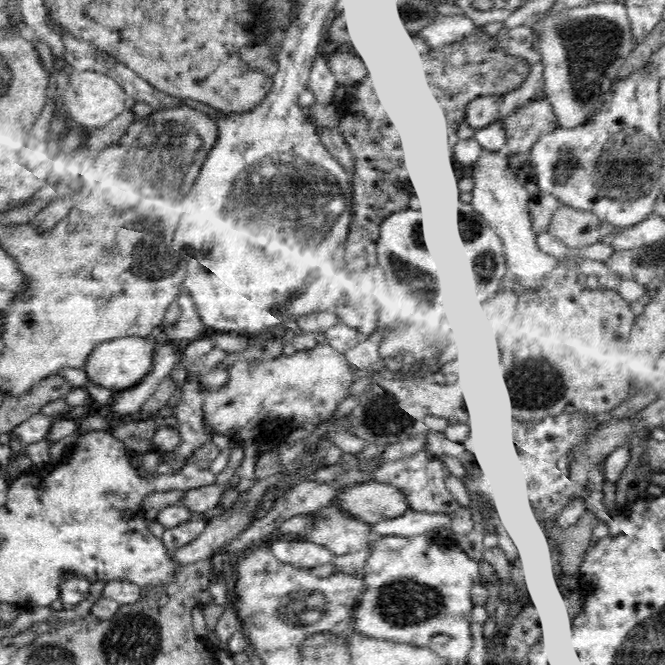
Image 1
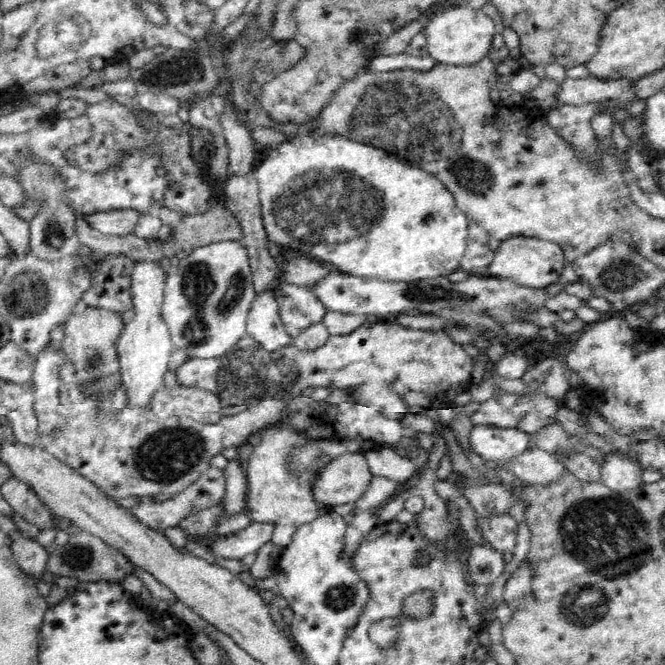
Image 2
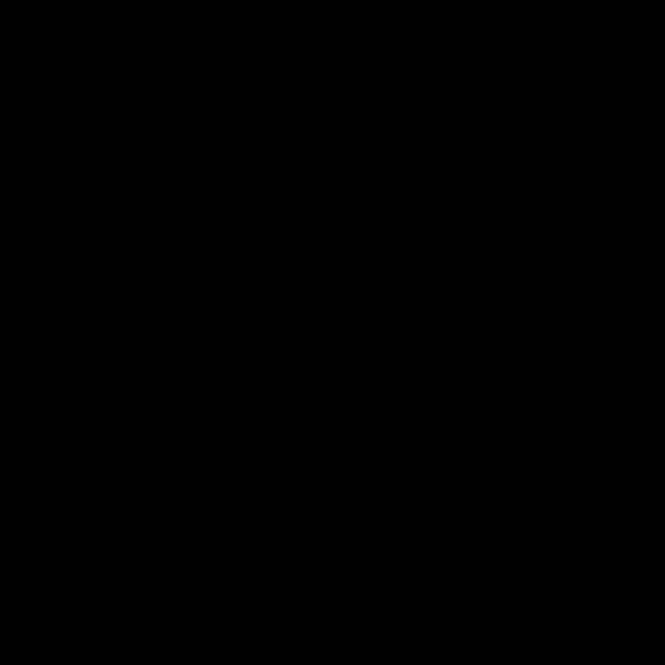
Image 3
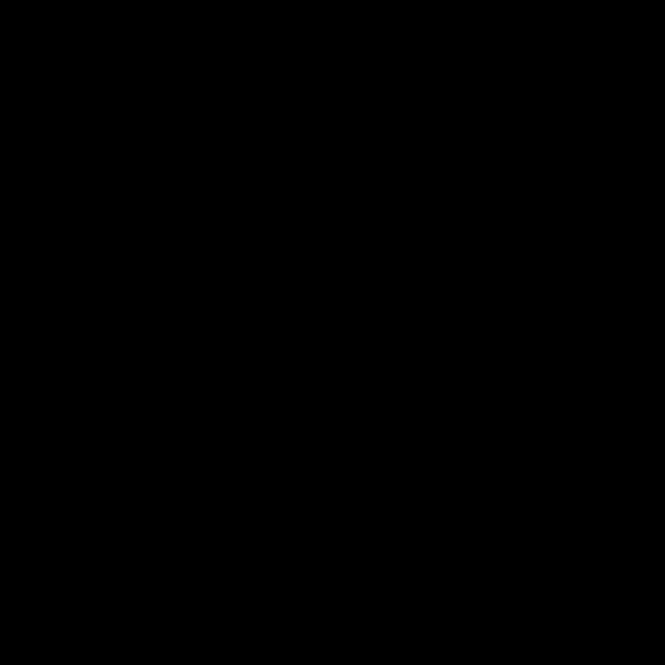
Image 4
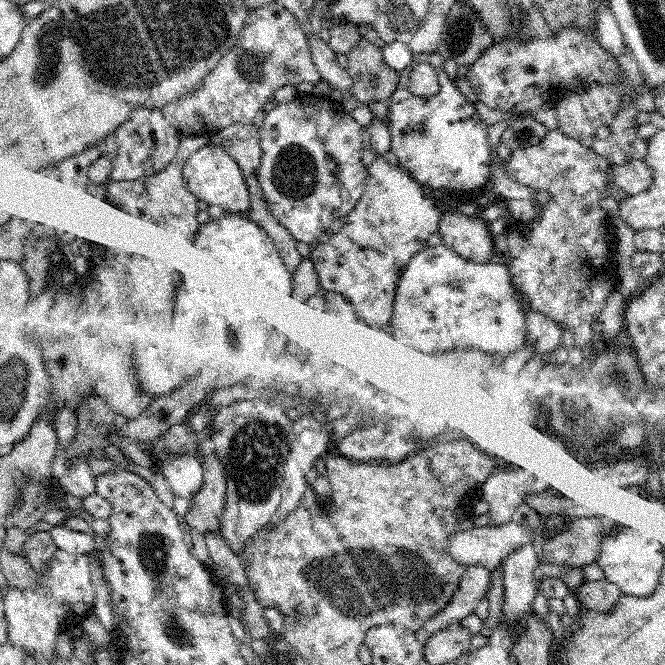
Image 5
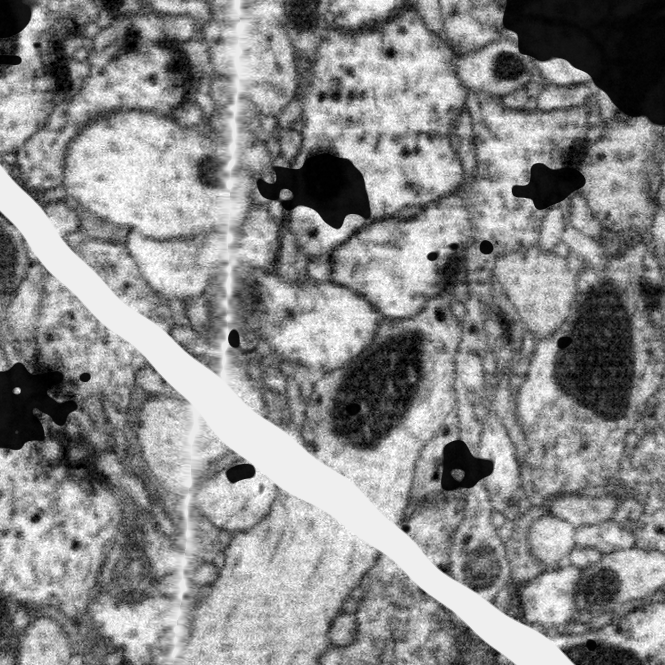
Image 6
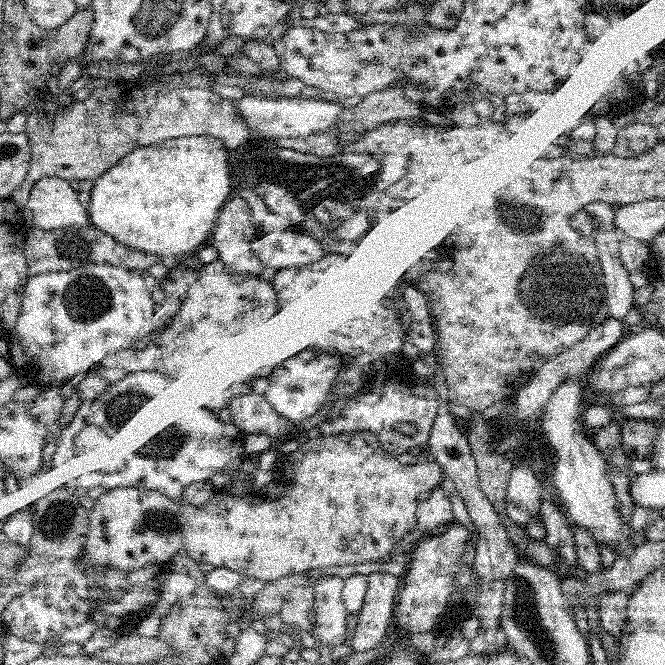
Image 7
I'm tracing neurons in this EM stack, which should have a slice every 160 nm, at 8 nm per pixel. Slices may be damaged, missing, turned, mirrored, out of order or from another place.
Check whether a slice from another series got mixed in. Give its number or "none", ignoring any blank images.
6

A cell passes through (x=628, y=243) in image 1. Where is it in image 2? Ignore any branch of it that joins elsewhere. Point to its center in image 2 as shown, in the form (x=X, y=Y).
(x=11, y=363)

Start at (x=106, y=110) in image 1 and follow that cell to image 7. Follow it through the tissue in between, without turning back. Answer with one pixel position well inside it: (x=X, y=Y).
(x=48, y=4)

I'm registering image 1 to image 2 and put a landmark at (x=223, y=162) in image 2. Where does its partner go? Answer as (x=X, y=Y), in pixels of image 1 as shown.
(x=348, y=126)

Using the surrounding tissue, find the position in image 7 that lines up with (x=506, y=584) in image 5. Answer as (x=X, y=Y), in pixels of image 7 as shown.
(x=603, y=366)

